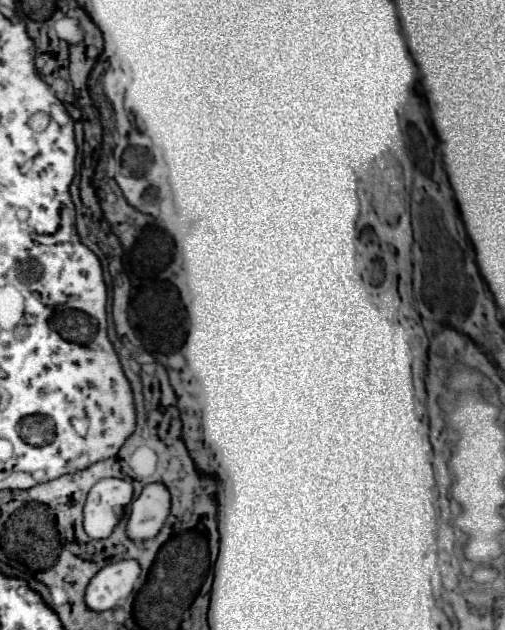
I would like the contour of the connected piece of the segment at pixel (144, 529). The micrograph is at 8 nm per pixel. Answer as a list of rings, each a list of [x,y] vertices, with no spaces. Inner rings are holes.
[[[151,482],[131,506],[127,534],[131,540],[153,538],[165,524],[171,510],[171,494],[165,484]]]

